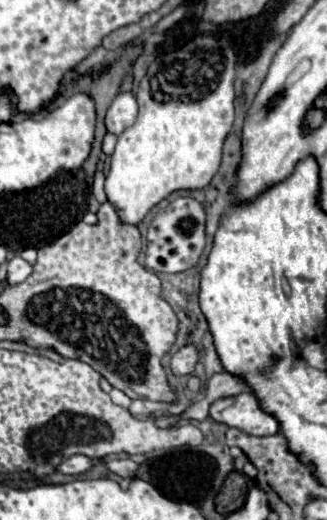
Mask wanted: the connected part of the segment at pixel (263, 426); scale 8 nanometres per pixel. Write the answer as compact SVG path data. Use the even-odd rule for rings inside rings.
M245 391L237 397L219 399L211 405L211 419L229 427L237 427L249 435L275 435L279 433L279 423L259 411L259 403L251 391Z

